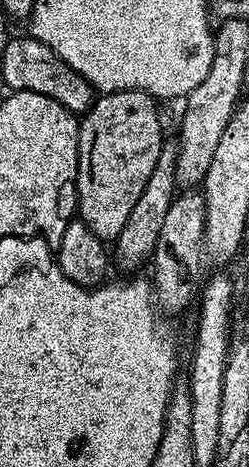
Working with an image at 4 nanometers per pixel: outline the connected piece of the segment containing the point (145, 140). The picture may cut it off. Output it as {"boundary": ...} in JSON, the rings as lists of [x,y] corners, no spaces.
{"boundary":[[[123,89],[97,96],[88,112],[79,118],[80,162],[76,172],[78,217],[105,243],[115,242],[126,227],[134,203],[146,191],[146,179],[158,163],[158,151],[166,134],[160,130],[157,98],[140,89]]]}

